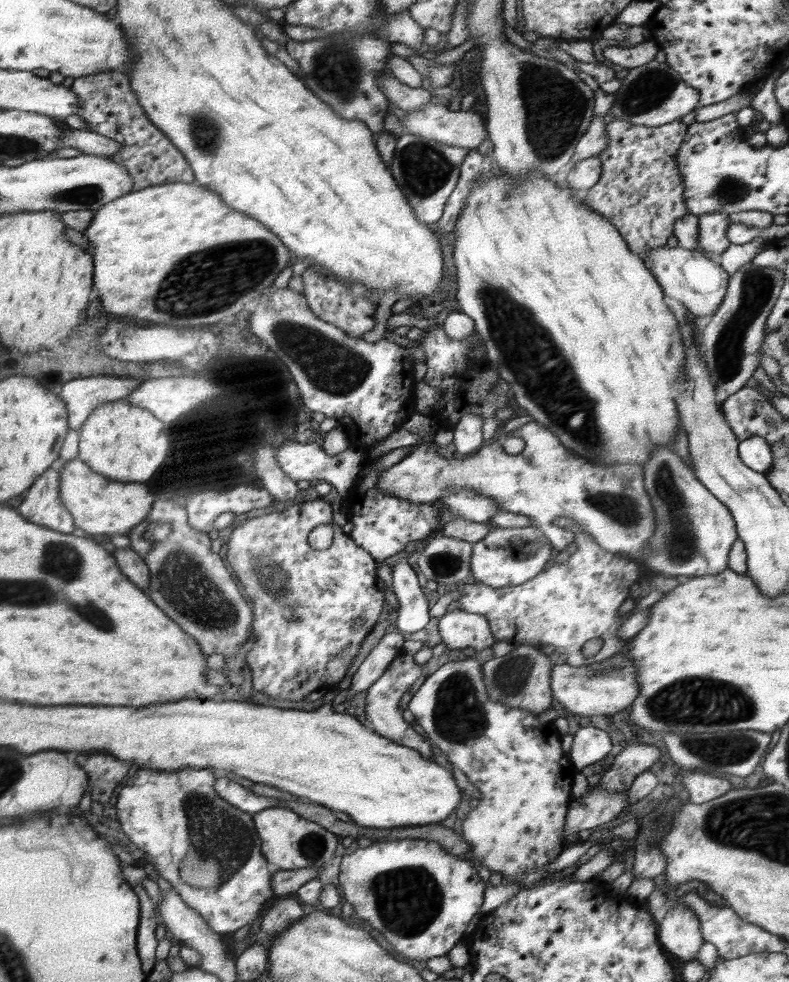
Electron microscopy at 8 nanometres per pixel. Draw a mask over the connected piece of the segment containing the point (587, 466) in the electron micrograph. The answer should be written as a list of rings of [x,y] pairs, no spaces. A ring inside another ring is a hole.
[[[435,420],[431,422],[433,436],[420,442],[414,449],[392,467],[384,469],[378,475],[378,491],[388,494],[391,498],[406,500],[413,504],[434,503],[448,488],[472,488],[483,496],[494,500],[502,509],[526,515],[530,518],[532,527],[538,527],[550,546],[559,551],[566,549],[574,541],[574,531],[560,527],[554,520],[570,518],[579,525],[583,532],[588,532],[598,546],[611,553],[616,553],[636,562],[642,561],[650,536],[656,528],[654,507],[645,490],[645,474],[642,463],[604,465],[604,463],[588,462],[586,458],[574,454],[560,443],[558,436],[549,432],[537,421],[524,424],[521,428],[510,432],[512,437],[524,439],[525,447],[519,454],[510,455],[501,448],[501,440],[486,446],[466,457],[454,456],[447,459],[437,452],[433,438],[438,432]]]

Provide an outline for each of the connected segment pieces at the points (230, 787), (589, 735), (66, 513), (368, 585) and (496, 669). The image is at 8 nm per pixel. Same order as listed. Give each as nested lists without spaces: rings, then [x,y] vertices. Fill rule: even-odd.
[[[218,778],[214,788],[216,788],[216,793],[220,794],[224,800],[228,800],[230,804],[234,804],[235,807],[242,809],[244,812],[250,812],[250,814],[282,804],[282,800],[276,800],[276,798],[256,796],[246,786],[238,784],[230,778]]]
[[[596,726],[580,727],[573,735],[570,758],[575,770],[582,770],[605,756],[612,750],[612,740],[606,731]]]
[[[60,462],[46,470],[26,492],[22,504],[18,506],[18,512],[26,520],[34,524],[54,528],[58,532],[74,532],[74,521],[69,509],[62,504]]]
[[[321,498],[312,500],[310,503],[298,501],[293,504],[278,506],[275,512],[243,520],[230,534],[227,545],[226,558],[230,563],[229,566],[236,572],[238,580],[242,582],[244,590],[248,590],[250,600],[252,600],[252,614],[254,614],[252,625],[250,625],[250,628],[252,628],[252,641],[250,649],[247,652],[246,660],[248,660],[248,666],[250,666],[252,672],[254,690],[260,690],[260,692],[265,693],[266,696],[272,696],[272,698],[276,698],[276,700],[298,700],[298,698],[306,698],[306,696],[315,690],[323,688],[331,689],[334,684],[337,684],[344,678],[346,671],[352,665],[356,654],[358,654],[362,642],[364,642],[365,638],[371,633],[373,627],[377,624],[376,622],[378,622],[378,618],[380,618],[380,614],[382,614],[385,599],[383,590],[380,588],[381,583],[376,574],[378,562],[375,561],[366,550],[359,547],[349,535],[344,533],[342,527],[334,523],[332,507]],[[320,525],[332,526],[334,530],[334,541],[332,541],[330,547],[324,550],[314,550],[314,548],[308,544],[307,538],[308,534],[310,534],[316,526]],[[357,618],[363,619],[364,623],[356,630],[353,628],[353,623]]]
[[[519,644],[505,656],[494,657],[482,665],[484,684],[490,700],[504,703],[510,708],[528,710],[536,715],[553,708],[553,692],[550,686],[552,654],[534,646]]]

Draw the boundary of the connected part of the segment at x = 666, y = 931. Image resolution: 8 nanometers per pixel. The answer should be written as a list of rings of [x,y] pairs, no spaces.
[[[675,904],[668,911],[658,928],[658,942],[683,962],[697,959],[698,949],[704,940],[700,930],[700,919],[687,906]]]

